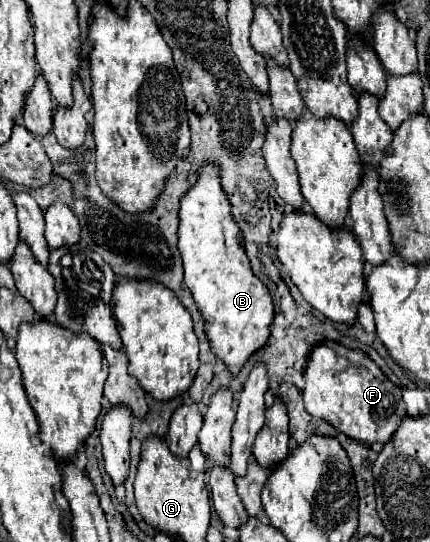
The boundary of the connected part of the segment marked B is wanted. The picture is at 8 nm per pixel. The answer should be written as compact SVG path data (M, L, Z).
M205 162L197 182L179 202L179 252L185 268L185 284L203 312L211 348L227 368L237 374L247 358L267 342L273 322L273 302L263 282L251 272L249 258L241 246L241 230L231 214L231 202L219 180L221 166Z

